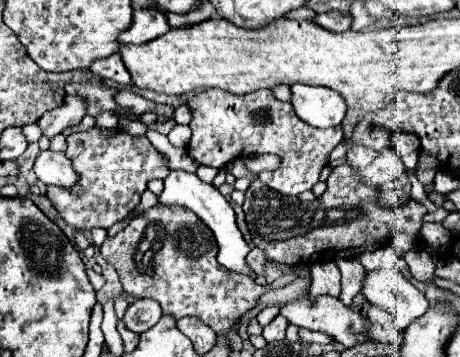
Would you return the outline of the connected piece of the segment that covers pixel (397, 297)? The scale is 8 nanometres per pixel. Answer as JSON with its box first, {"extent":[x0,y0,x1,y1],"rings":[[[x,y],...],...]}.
{"extent":[361,270,429,330],"rings":[[[367,270],[361,292],[373,306],[385,308],[397,322],[399,330],[407,330],[407,326],[429,308],[423,292],[417,290],[399,270]]]}

